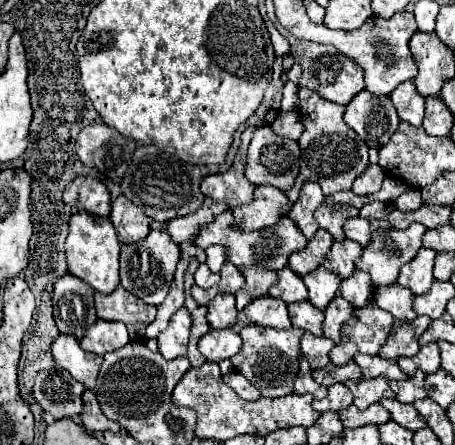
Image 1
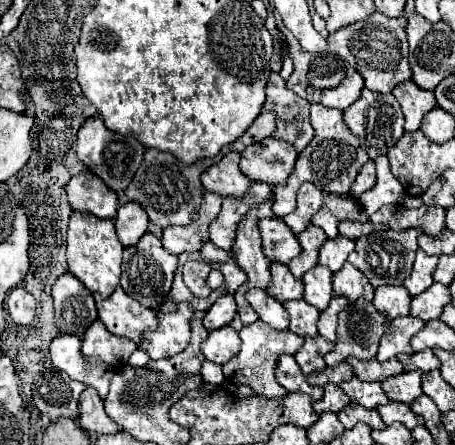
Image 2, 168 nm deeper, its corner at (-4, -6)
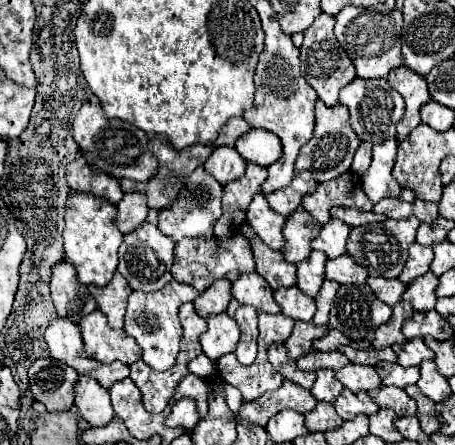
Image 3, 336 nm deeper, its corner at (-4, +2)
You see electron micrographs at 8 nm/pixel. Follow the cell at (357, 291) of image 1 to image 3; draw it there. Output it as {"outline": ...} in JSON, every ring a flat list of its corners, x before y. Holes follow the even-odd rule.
{"outline":[[342,254,326,262,326,278,336,280,338,284,364,284,368,272,358,266,350,254]]}

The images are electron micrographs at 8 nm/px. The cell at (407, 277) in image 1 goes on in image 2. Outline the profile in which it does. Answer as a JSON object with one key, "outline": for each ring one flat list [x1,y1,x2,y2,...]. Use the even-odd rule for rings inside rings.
{"outline":[[418,250,416,252,416,262,414,262,414,268,412,268,412,274,404,280,404,286,406,290,416,296,416,294,422,294,432,282,434,282,434,270,438,266,438,258,436,256,428,256,426,252]]}

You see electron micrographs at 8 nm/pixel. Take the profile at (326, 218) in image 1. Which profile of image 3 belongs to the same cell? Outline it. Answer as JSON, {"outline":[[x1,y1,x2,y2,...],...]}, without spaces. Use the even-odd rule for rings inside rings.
{"outline":[[346,172,330,182,318,184,316,192,302,198,302,206,316,222,326,224,330,220,332,206,354,206,360,210,372,210,374,204,368,200,360,176]]}

